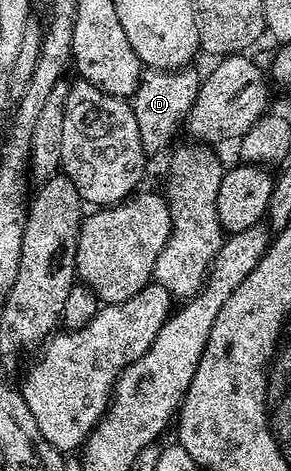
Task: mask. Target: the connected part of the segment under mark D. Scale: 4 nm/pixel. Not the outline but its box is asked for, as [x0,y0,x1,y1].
[133,65,201,157]

